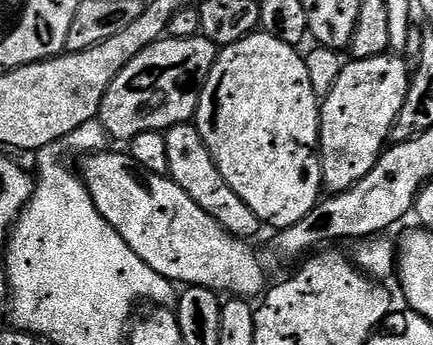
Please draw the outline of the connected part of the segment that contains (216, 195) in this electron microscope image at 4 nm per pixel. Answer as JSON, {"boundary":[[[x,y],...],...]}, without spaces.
{"boundary":[[[195,123],[176,124],[164,133],[164,137],[166,138],[166,158],[170,162],[168,167],[170,179],[178,186],[182,186],[182,190],[186,190],[186,194],[190,194],[190,198],[194,198],[194,202],[198,202],[198,206],[202,206],[202,210],[206,210],[206,214],[210,214],[210,218],[214,218],[214,222],[222,226],[222,230],[237,236],[240,240],[247,241],[251,241],[252,236],[258,235],[260,228],[262,229],[258,214],[254,214],[254,210],[250,210],[250,206],[246,206],[246,202],[242,202],[242,198],[234,194],[230,182],[222,178],[222,170],[218,170]]]}

